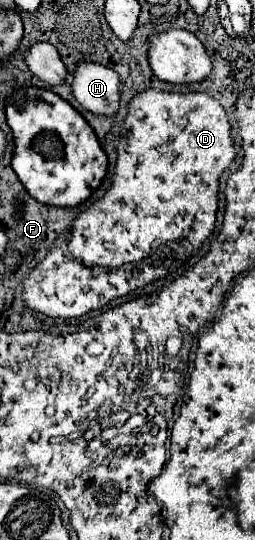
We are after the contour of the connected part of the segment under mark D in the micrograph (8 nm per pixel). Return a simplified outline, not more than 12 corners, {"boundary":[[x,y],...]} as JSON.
{"boundary":[[207,94],[131,100],[113,186],[23,280],[77,318],[215,228],[237,158]]}

